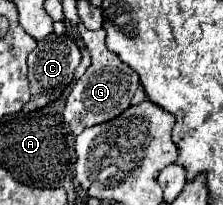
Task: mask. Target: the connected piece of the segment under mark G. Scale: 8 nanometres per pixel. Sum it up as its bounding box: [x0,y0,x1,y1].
[64,22,140,136]

